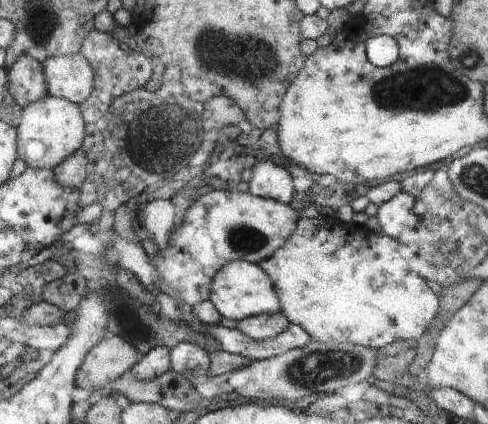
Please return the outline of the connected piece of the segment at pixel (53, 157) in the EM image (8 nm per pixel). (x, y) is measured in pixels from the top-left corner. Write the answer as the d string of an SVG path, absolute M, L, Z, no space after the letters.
M47 94L44 99L23 109L22 114L21 123L17 126L18 156L28 167L52 171L82 146L85 120L82 120L79 105Z

